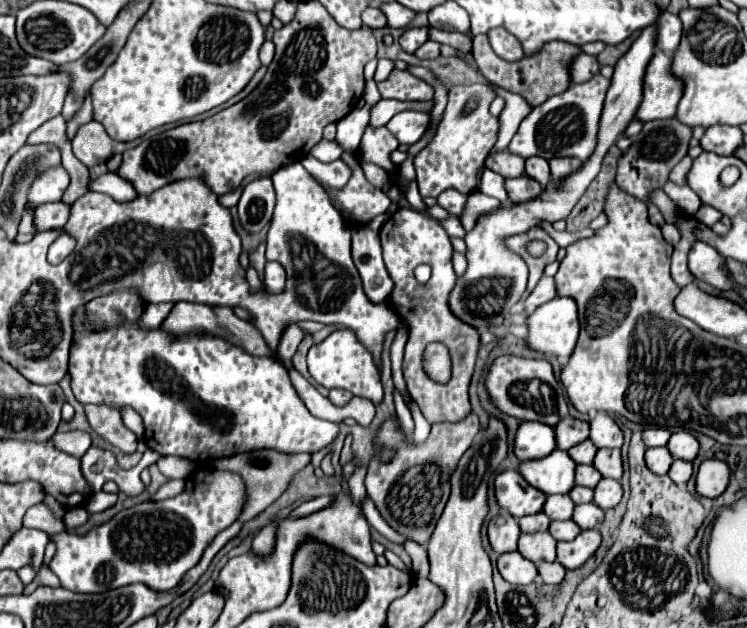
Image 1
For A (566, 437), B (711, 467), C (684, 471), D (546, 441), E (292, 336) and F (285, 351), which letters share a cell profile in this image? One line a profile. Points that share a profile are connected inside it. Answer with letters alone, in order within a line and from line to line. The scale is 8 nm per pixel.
A
B
C
D
E F

